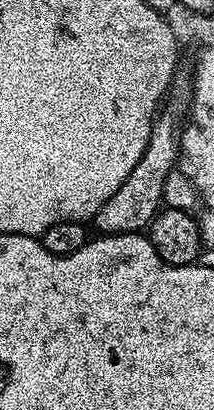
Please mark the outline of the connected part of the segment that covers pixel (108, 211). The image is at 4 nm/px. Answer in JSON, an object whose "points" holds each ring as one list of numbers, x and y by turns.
{"points":[[177,83,173,87,171,98,153,121,150,140,147,142,138,164,134,166,133,171,119,186,118,191,114,192,110,200,96,215,93,215,92,224,94,228,96,226,99,229,97,230,99,233,103,235,139,233,147,229,159,213,168,176,179,161,180,131,190,102,189,85]]}

